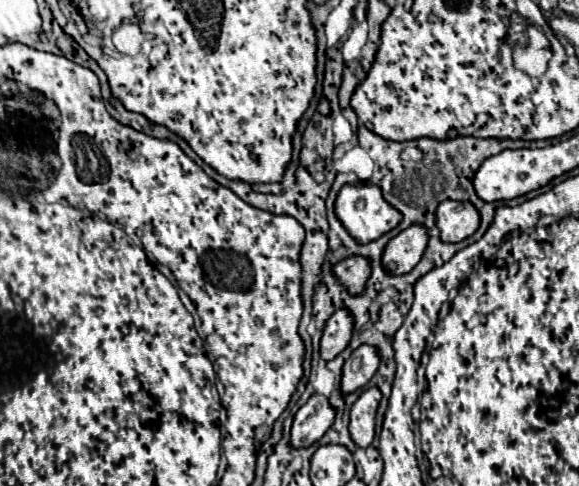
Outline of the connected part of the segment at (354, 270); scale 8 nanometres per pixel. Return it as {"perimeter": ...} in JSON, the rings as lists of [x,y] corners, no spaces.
{"perimeter":[[[351,256],[343,262],[337,262],[333,268],[335,276],[351,294],[361,294],[367,278],[371,276],[371,258],[367,256]]]}

